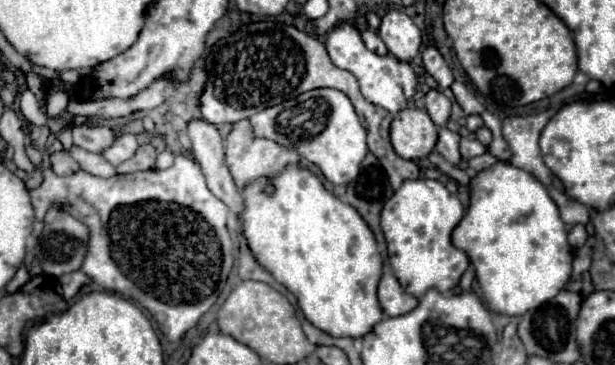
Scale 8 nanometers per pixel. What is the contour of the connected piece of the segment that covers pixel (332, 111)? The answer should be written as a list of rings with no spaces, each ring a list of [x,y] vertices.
[[[317,88],[279,106],[261,110],[249,118],[257,138],[269,138],[279,146],[295,150],[313,162],[331,184],[349,184],[359,176],[361,162],[367,154],[365,128],[361,126],[351,100],[333,88]]]

